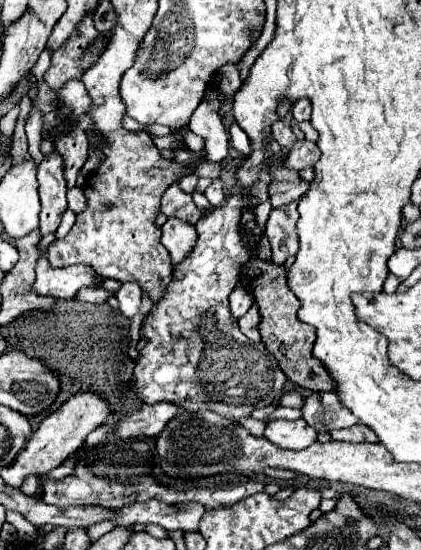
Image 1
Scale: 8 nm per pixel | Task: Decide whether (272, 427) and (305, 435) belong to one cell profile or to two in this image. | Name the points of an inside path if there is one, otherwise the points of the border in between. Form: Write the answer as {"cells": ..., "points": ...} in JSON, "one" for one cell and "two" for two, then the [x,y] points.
{"cells":"one","points":[[288,431]]}

